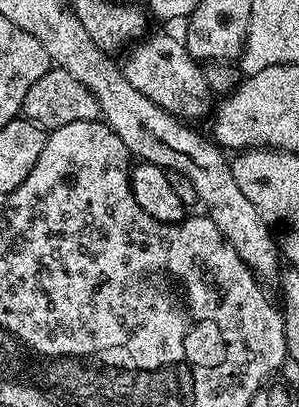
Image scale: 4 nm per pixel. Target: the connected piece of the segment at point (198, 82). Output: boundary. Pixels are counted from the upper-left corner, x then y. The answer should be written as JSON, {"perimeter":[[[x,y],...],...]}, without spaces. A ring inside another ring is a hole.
{"perimeter":[[[157,34],[146,37],[136,43],[126,62],[122,63],[124,76],[143,95],[169,114],[183,120],[201,118],[213,106],[213,93],[208,86],[202,65],[187,52],[184,41],[180,37]]]}

